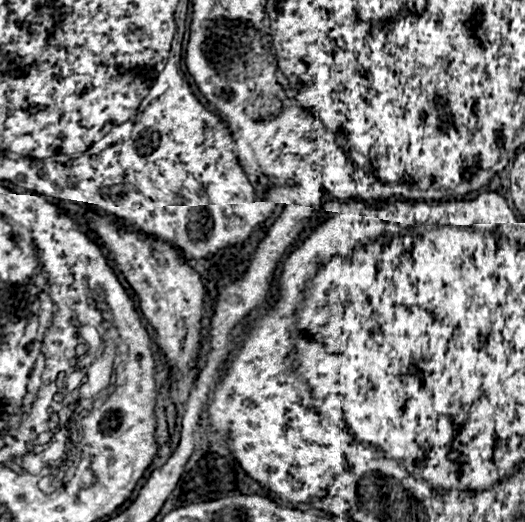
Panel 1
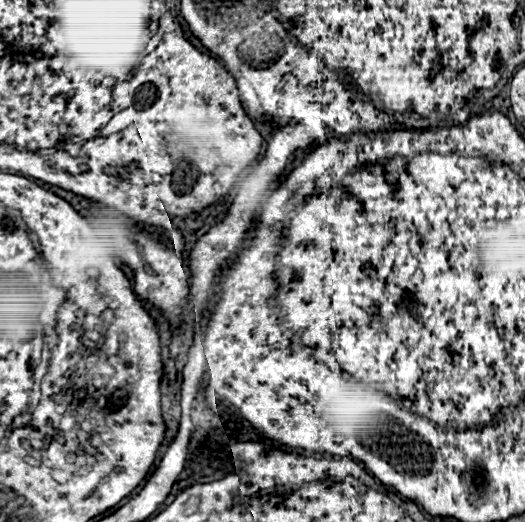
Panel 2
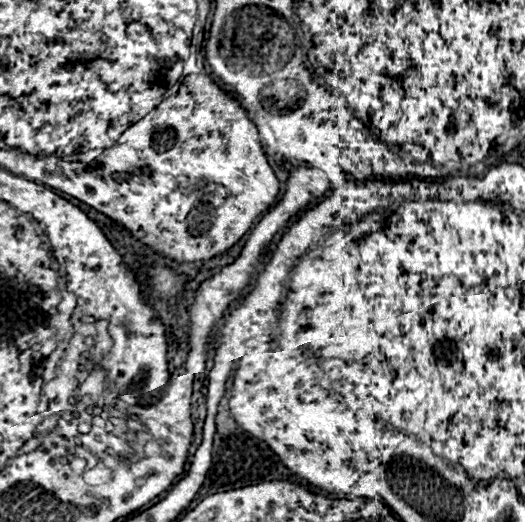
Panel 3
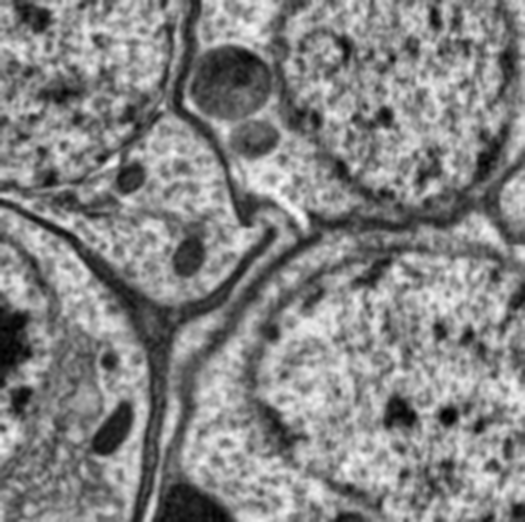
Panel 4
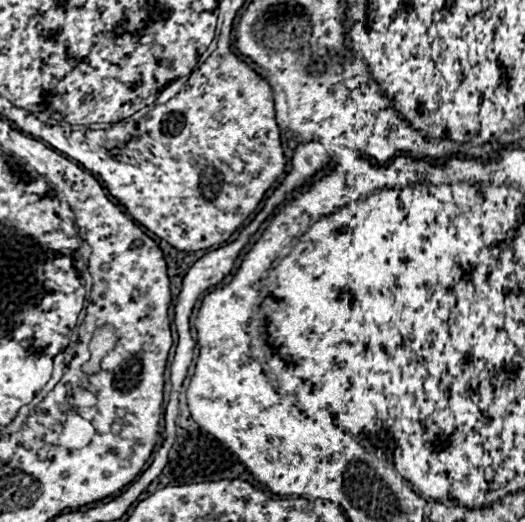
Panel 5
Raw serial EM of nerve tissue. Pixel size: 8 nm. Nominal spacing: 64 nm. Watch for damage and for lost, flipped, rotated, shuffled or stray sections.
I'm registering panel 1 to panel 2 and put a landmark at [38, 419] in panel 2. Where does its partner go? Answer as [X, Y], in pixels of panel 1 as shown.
[32, 430]

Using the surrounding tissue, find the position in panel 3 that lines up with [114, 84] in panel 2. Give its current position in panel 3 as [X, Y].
[129, 93]

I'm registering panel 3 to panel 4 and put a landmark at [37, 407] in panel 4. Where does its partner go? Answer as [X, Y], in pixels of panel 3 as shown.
[56, 373]

